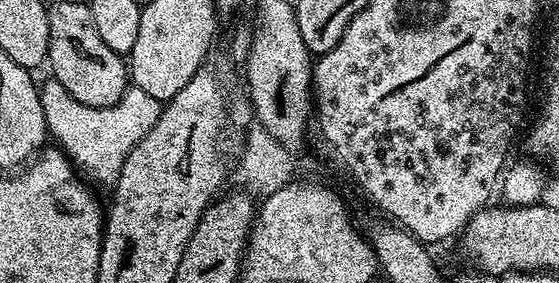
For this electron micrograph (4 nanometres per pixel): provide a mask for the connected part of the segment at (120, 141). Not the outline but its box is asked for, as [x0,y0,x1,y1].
[39,77,162,184]

